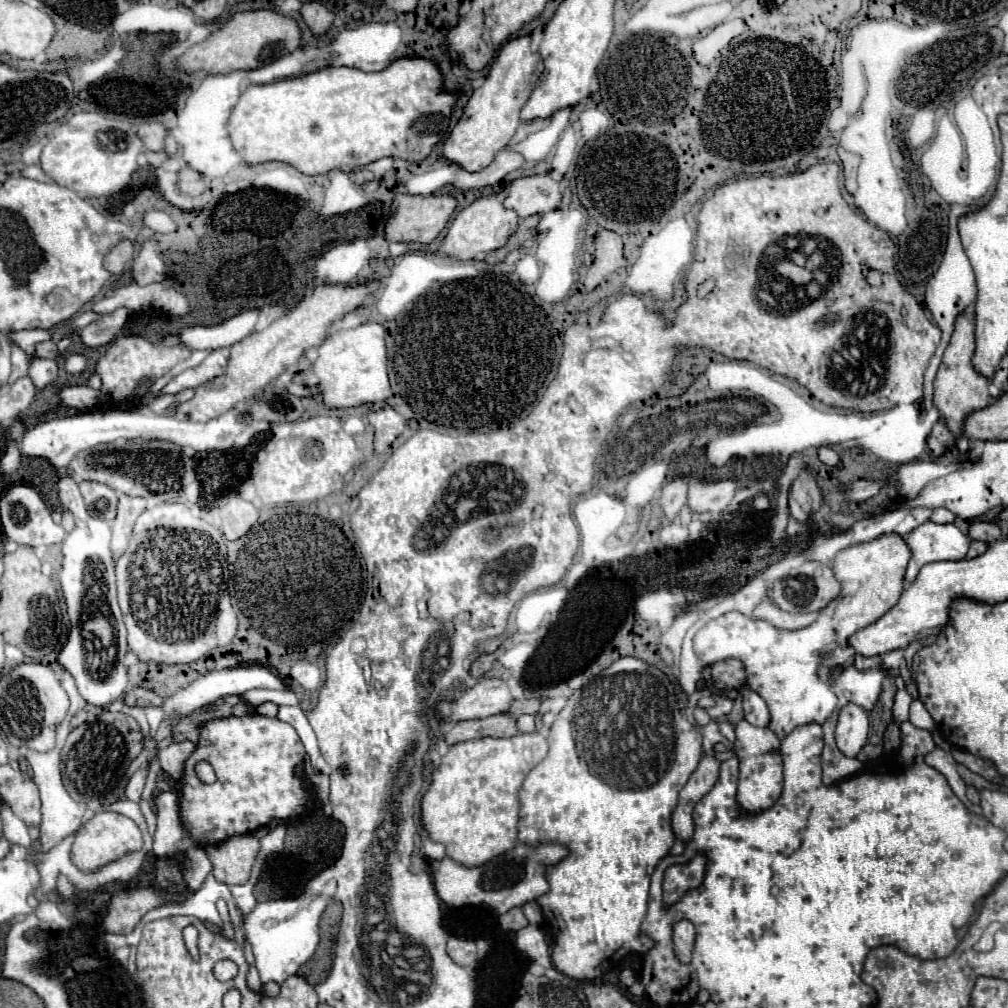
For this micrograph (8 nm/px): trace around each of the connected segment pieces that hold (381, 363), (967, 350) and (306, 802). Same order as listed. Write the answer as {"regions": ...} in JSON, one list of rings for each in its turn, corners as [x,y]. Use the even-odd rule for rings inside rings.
{"regions":[[[[363,323],[353,329],[335,331],[319,347],[319,357],[313,363],[313,371],[319,377],[319,389],[327,407],[357,407],[391,397],[383,335],[385,329],[379,323]]],[[[963,311],[963,315],[959,315],[959,319],[955,319],[955,331],[953,337],[949,341],[949,347],[943,355],[943,363],[939,365],[939,373],[935,379],[935,395],[933,395],[933,405],[939,409],[943,421],[947,423],[947,427],[959,435],[963,429],[963,419],[977,409],[987,407],[987,399],[989,399],[989,385],[991,379],[987,379],[985,375],[979,375],[979,371],[975,371],[971,359],[975,357],[975,315],[971,311]]],[[[243,715],[207,721],[181,777],[179,817],[187,837],[201,847],[211,847],[231,835],[253,833],[275,819],[287,821],[303,815],[315,801],[309,783],[297,775],[303,759],[305,747],[297,731],[277,717]],[[201,759],[207,759],[215,769],[217,781],[213,785],[201,783],[193,771]]]]}

